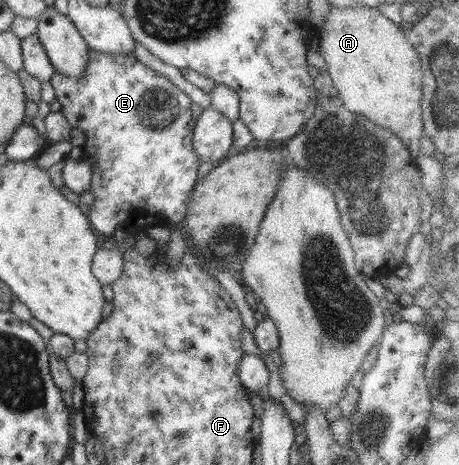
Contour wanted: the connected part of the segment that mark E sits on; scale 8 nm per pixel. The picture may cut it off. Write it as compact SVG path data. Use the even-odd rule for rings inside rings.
M89 48L88 56L87 74L84 74L82 78L72 78L64 76L60 72L55 72L52 78L50 78L50 83L52 83L52 87L56 91L56 100L61 104L61 114L70 123L71 127L80 128L86 136L82 149L88 154L88 162L93 169L89 190L95 197L94 202L90 205L90 211L87 216L92 228L112 238L118 226L132 233L146 231L148 227L152 226L180 224L182 218L188 214L188 202L190 202L190 196L192 196L192 188L194 188L199 178L198 166L201 161L196 156L194 148L192 148L193 130L190 129L189 125L189 122L192 120L190 110L192 106L191 98L182 92L167 76L144 65L135 56L128 56L128 54L104 54L104 52L98 52L94 48Z

